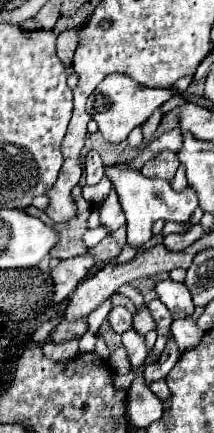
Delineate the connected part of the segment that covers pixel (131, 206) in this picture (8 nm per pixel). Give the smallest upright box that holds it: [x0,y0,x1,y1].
[106,168,198,250]

